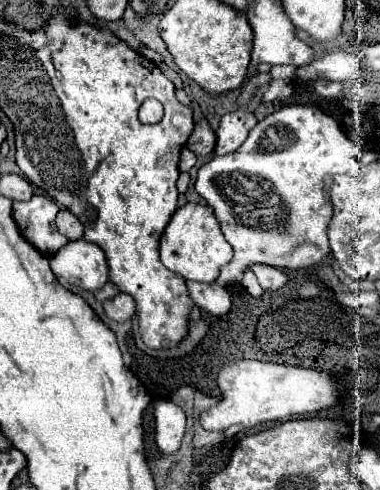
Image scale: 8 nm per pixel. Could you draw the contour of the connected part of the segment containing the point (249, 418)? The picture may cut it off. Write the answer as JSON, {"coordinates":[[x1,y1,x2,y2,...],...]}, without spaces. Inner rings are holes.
{"coordinates":[[236,359,224,365,218,371,216,381,222,397,214,407,202,411,198,417,206,431,224,431,230,425,242,425,248,429,256,423,280,421,292,415,310,413,336,403,340,393,336,381,328,373,292,365,264,363,258,359]]}

